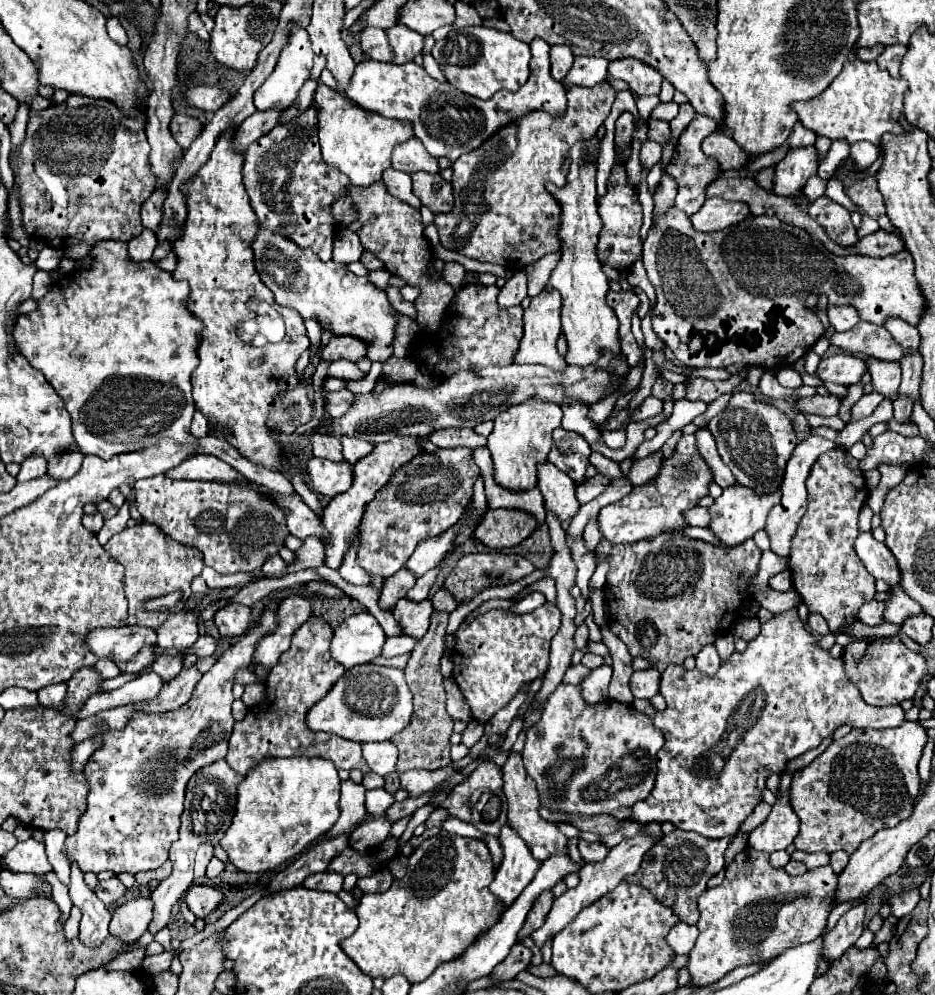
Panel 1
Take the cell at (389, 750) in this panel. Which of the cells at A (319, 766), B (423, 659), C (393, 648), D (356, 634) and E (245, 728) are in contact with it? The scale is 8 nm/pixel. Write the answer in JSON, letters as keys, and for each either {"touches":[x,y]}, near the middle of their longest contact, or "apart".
{"A":"apart","B":{"touches":[397,754]},"C":"apart","D":"apart","E":{"touches":[365,760]}}

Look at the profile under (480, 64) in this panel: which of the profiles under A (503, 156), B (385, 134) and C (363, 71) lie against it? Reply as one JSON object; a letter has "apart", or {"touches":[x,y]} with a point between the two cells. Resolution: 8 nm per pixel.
{"A":"apart","B":"apart","C":{"touches":[501,89]}}

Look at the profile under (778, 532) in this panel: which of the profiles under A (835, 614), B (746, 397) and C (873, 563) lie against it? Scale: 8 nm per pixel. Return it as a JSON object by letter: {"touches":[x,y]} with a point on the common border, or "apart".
{"A":{"touches":[806,498]},"B":{"touches":[785,466]},"C":"apart"}

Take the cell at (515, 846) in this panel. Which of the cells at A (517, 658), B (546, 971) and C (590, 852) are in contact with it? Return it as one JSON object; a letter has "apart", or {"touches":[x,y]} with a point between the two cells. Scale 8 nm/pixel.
{"A":"apart","B":"apart","C":"apart"}

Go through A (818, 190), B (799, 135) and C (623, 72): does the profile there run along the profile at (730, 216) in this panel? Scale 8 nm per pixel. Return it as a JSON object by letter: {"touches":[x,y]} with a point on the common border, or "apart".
{"A":"apart","B":"apart","C":"apart"}

